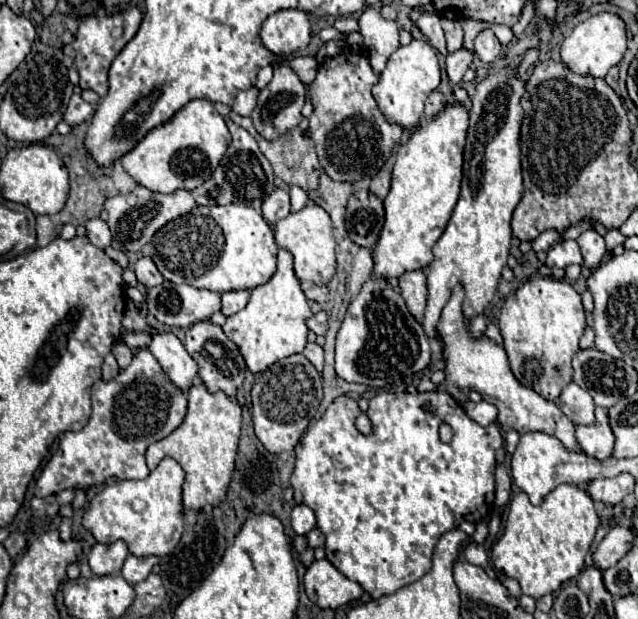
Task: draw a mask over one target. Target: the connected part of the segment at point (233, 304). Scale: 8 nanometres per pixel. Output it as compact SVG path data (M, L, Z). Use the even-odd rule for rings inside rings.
M230 290L222 294L222 314L230 316L236 314L238 310L242 310L246 306L246 302L250 300L250 290Z

